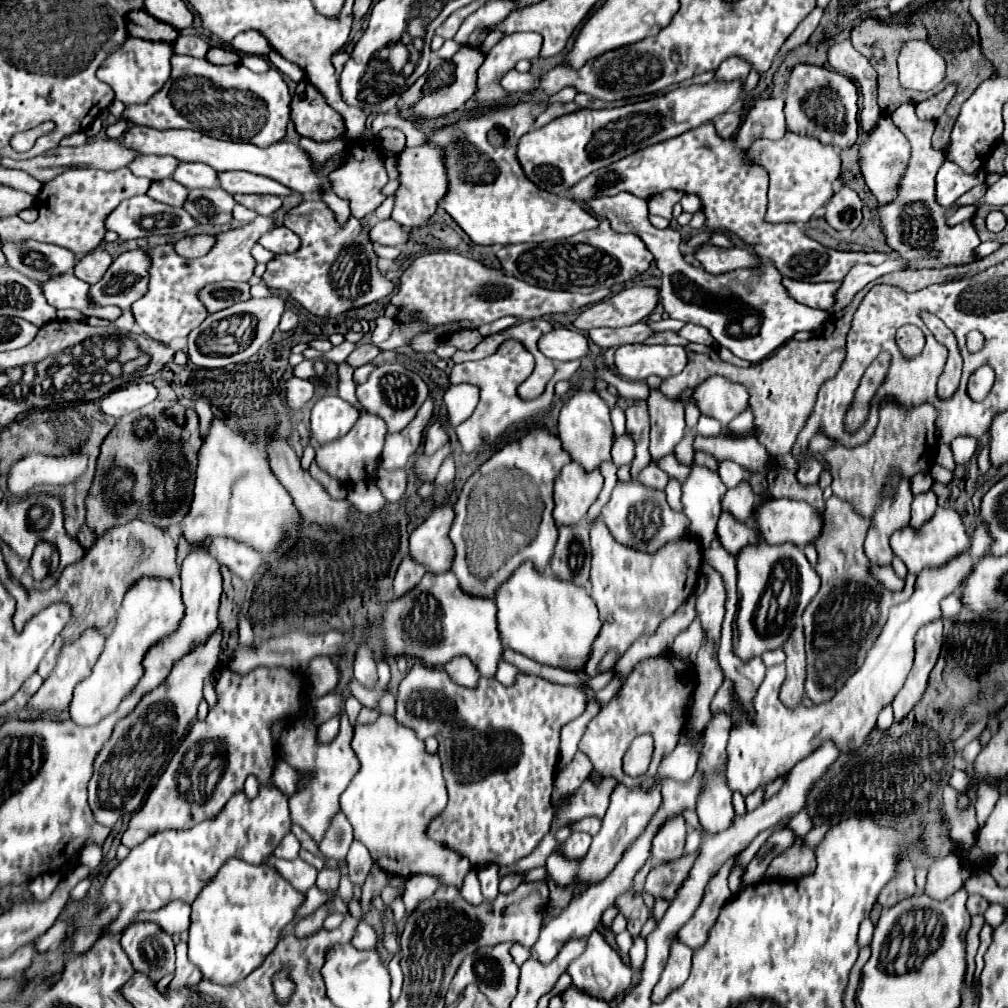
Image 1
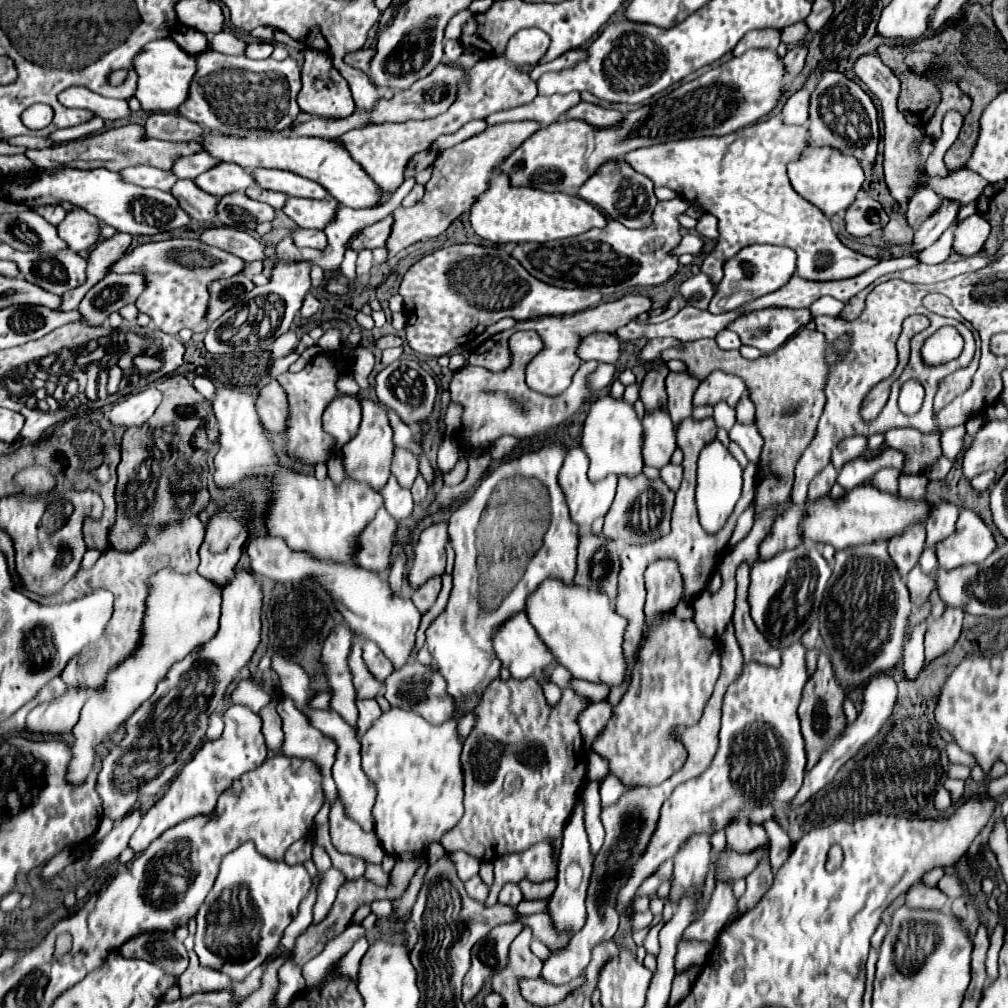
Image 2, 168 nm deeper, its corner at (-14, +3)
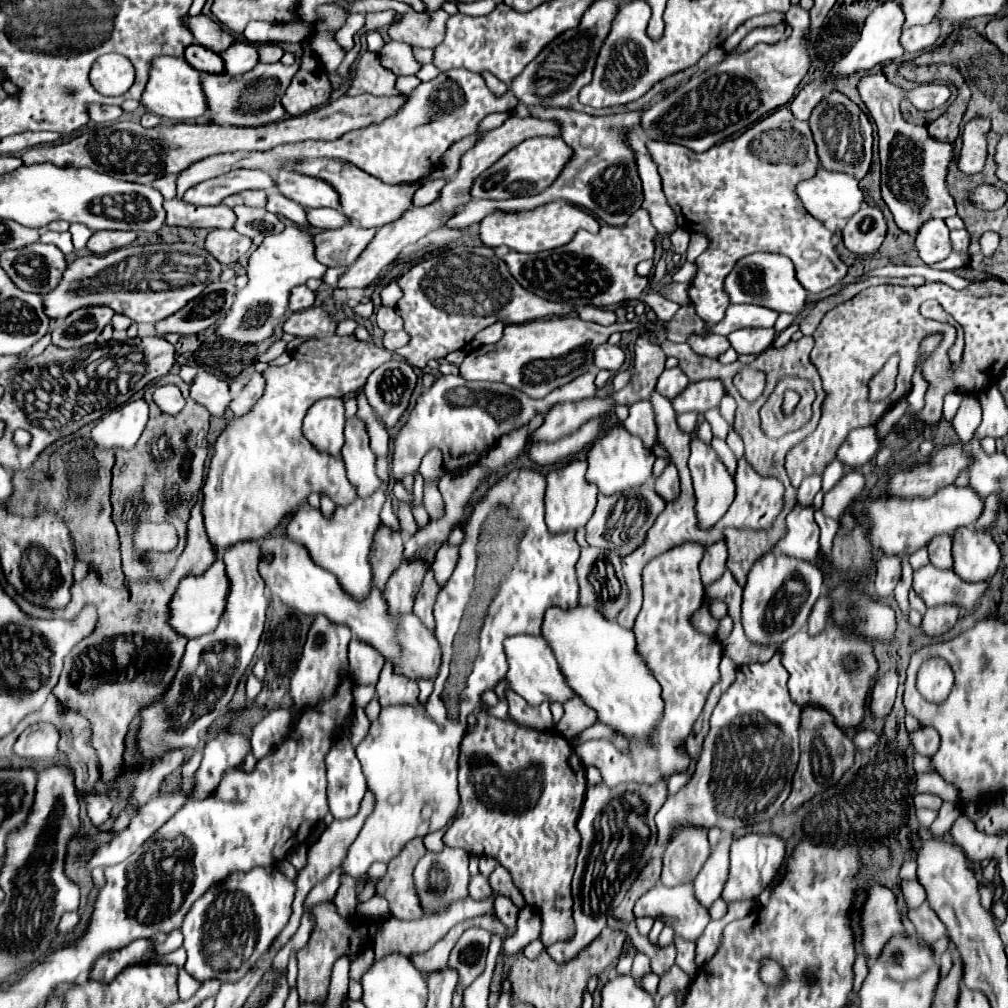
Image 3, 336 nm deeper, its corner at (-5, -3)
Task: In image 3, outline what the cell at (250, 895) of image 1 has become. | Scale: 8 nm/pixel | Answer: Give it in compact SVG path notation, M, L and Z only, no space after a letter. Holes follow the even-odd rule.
M253 868L249 872L233 872L229 878L221 880L219 884L211 886L189 910L181 932L185 936L183 948L187 950L185 970L199 982L207 978L219 978L221 982L239 982L251 968L261 954L271 946L277 934L285 928L291 916L291 904L295 894L295 882L289 880L279 868Z

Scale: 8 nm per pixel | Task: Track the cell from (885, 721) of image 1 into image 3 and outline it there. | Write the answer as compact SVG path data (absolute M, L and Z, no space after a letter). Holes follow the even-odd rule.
M903 558L903 576L901 576L901 582L895 588L895 600L897 600L905 618L909 618L909 612L911 612L909 600L907 600L907 594L909 594L909 588L911 588L911 574L913 574L913 570L909 566L909 560Z

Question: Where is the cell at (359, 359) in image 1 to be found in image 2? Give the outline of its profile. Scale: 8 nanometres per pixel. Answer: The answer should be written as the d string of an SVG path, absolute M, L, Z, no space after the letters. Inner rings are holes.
M388 334L388 336L382 336L380 340L376 340L376 346L380 350L386 350L386 348L394 348L394 346L402 346L404 340L400 336L394 336L394 334Z

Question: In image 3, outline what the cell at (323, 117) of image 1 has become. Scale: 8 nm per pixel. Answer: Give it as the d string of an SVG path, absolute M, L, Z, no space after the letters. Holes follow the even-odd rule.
M301 42L301 66L293 76L281 104L291 116L309 112L311 108L323 106L331 98L331 82L327 70L321 70L321 62L309 54L309 44Z

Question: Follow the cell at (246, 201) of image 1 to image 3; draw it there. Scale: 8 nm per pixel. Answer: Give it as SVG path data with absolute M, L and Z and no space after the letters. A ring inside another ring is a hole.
M245 190L241 194L233 194L229 198L225 198L225 204L229 208L243 204L243 206L253 206L253 208L263 208L267 202L267 194L263 190Z

